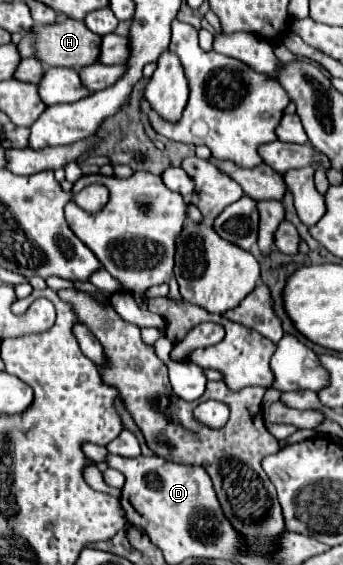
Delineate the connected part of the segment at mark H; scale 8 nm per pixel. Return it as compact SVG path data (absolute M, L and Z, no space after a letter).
M67 18L51 26L33 26L37 32L37 56L45 66L91 66L99 58L99 36L83 22Z

